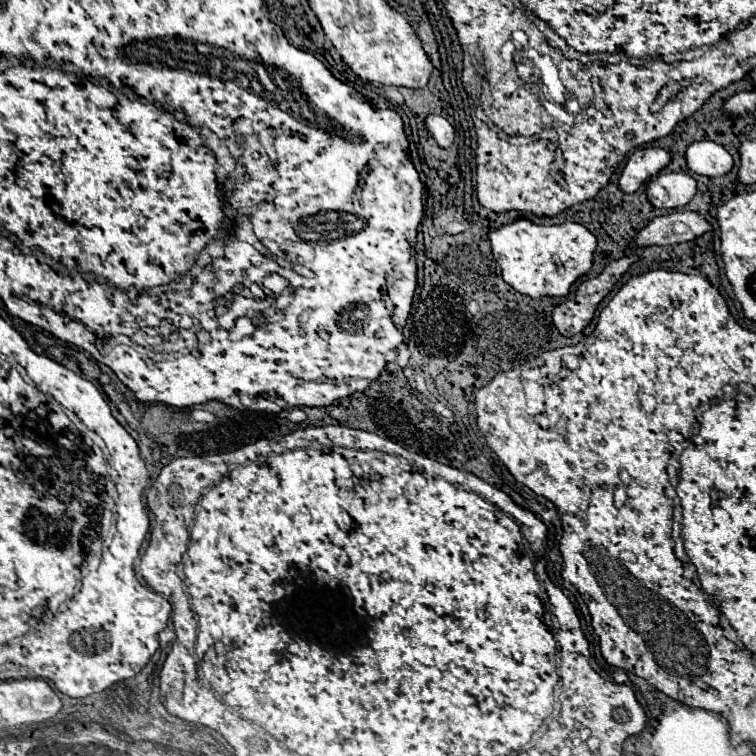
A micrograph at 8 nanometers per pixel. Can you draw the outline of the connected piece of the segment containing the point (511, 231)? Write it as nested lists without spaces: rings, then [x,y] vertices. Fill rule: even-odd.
[[[518,218],[488,232],[490,248],[502,268],[502,278],[516,292],[530,298],[538,296],[566,296],[570,286],[592,268],[592,254],[596,238],[582,224],[564,222],[556,226],[534,224],[532,220]]]

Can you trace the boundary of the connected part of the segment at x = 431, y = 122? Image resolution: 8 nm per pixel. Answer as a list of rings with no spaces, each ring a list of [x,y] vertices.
[[[428,114],[426,120],[424,120],[424,126],[426,126],[426,132],[438,142],[438,146],[448,148],[452,144],[454,128],[446,118],[436,116],[436,114]]]

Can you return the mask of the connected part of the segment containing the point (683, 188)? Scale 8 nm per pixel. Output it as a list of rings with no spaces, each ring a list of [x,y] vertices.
[[[658,174],[648,182],[646,194],[654,208],[682,208],[696,194],[696,180],[690,174]]]

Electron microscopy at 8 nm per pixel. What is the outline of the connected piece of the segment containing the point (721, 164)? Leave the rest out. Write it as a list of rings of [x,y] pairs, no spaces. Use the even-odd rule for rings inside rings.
[[[702,140],[686,148],[686,164],[694,174],[714,178],[730,172],[734,166],[734,160],[720,144]]]

